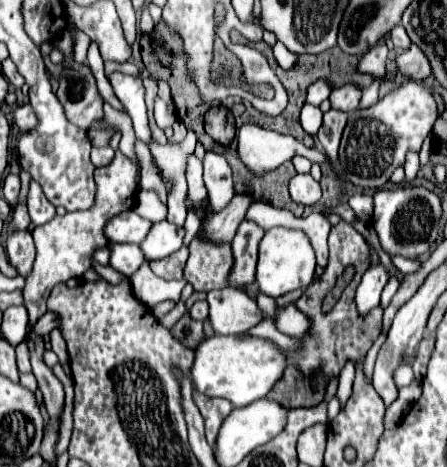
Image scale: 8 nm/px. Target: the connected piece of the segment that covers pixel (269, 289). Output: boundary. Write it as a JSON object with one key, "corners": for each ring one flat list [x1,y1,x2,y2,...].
{"corners":[[274,227,264,233,260,241,260,257,256,271,256,283,262,293,270,297,280,297,294,289,306,289,314,281,314,273,316,273,316,253,308,237,304,237,304,233,288,227]]}

